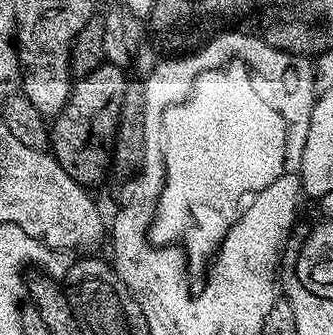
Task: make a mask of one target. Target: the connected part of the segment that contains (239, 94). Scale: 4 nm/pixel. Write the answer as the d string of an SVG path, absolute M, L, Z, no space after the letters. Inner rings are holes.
M232 55L231 58L220 61L219 65L207 66L207 69L203 69L199 74L195 74L195 77L190 82L190 88L183 93L183 96L179 98L179 101L170 102L167 105L167 109L163 110L161 121L159 124L159 150L160 150L160 163L162 164L162 191L160 193L160 199L156 202L156 215L148 221L146 225L146 231L144 231L144 241L184 241L188 247L190 247L190 255L192 255L192 273L196 277L202 279L202 269L204 269L204 261L208 259L210 251L216 247L218 239L222 237L222 233L226 231L226 227L232 223L232 219L236 217L238 213L238 203L240 203L240 197L250 191L254 185L260 185L260 183L266 183L266 179L270 179L270 173L266 177L266 169L264 169L264 161L262 161L262 155L264 151L274 151L272 155L276 155L278 159L278 151L274 147L280 147L282 145L282 123L278 119L278 115L268 109L260 99L258 95L254 93L254 89L250 87L250 81L248 77L263 77L264 75L260 71L256 70L256 67L249 66L250 61L247 61L246 57L239 57ZM252 151L256 153L256 173L252 175Z

